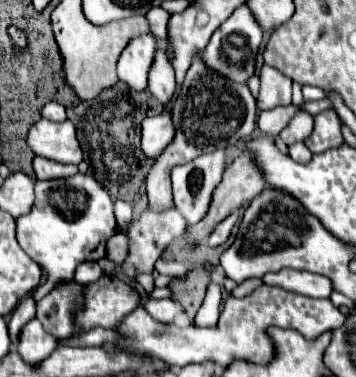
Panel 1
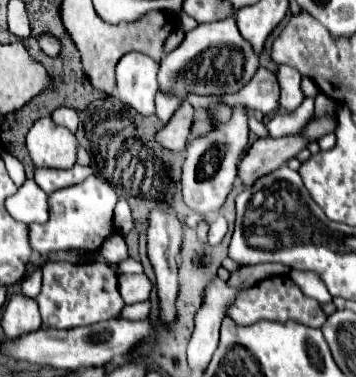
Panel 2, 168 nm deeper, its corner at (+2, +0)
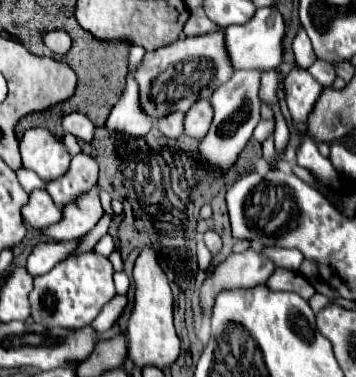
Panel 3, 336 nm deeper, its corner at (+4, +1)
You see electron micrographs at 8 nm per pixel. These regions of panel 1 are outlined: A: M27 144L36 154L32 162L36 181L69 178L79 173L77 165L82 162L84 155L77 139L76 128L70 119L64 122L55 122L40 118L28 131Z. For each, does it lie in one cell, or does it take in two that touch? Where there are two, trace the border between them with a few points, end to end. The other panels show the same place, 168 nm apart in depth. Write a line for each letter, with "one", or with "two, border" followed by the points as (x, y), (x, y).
A: two, border (36, 156), (56, 161), (76, 165)

